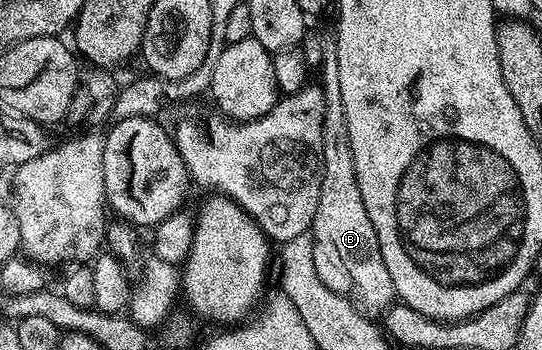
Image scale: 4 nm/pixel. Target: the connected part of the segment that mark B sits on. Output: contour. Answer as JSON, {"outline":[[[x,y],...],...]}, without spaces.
{"outline":[[[328,76],[328,92],[324,95],[326,114],[322,122],[322,166],[320,167],[320,193],[318,210],[314,210],[310,235],[312,237],[312,254],[314,270],[326,287],[347,296],[348,301],[360,316],[369,318],[383,317],[397,299],[394,282],[390,282],[390,270],[382,262],[382,250],[378,246],[378,234],[374,234],[374,222],[362,206],[362,192],[354,174],[354,152],[350,150],[350,130],[346,130],[346,110],[342,102],[342,90],[338,86],[338,76]]]}

